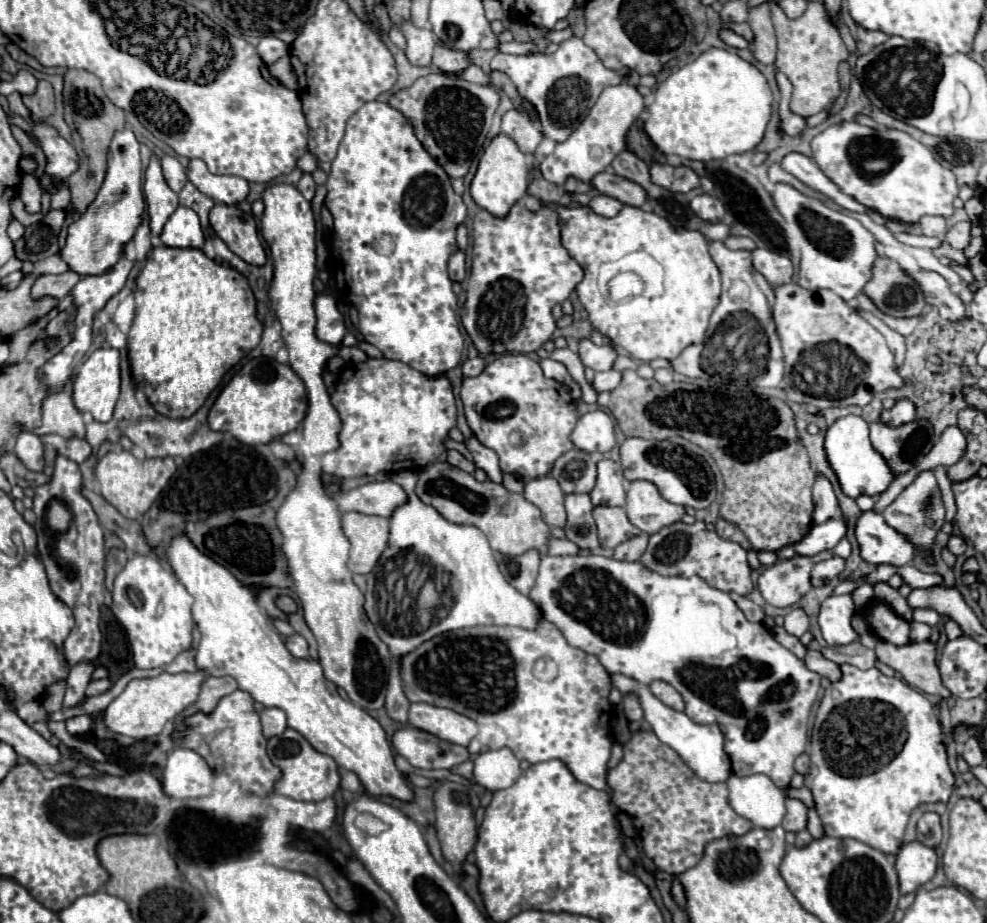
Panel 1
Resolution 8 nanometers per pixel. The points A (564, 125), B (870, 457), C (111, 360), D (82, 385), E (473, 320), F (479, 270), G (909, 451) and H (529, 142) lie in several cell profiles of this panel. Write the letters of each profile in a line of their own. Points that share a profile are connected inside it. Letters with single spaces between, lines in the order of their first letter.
A
B
C D
E F
G
H

